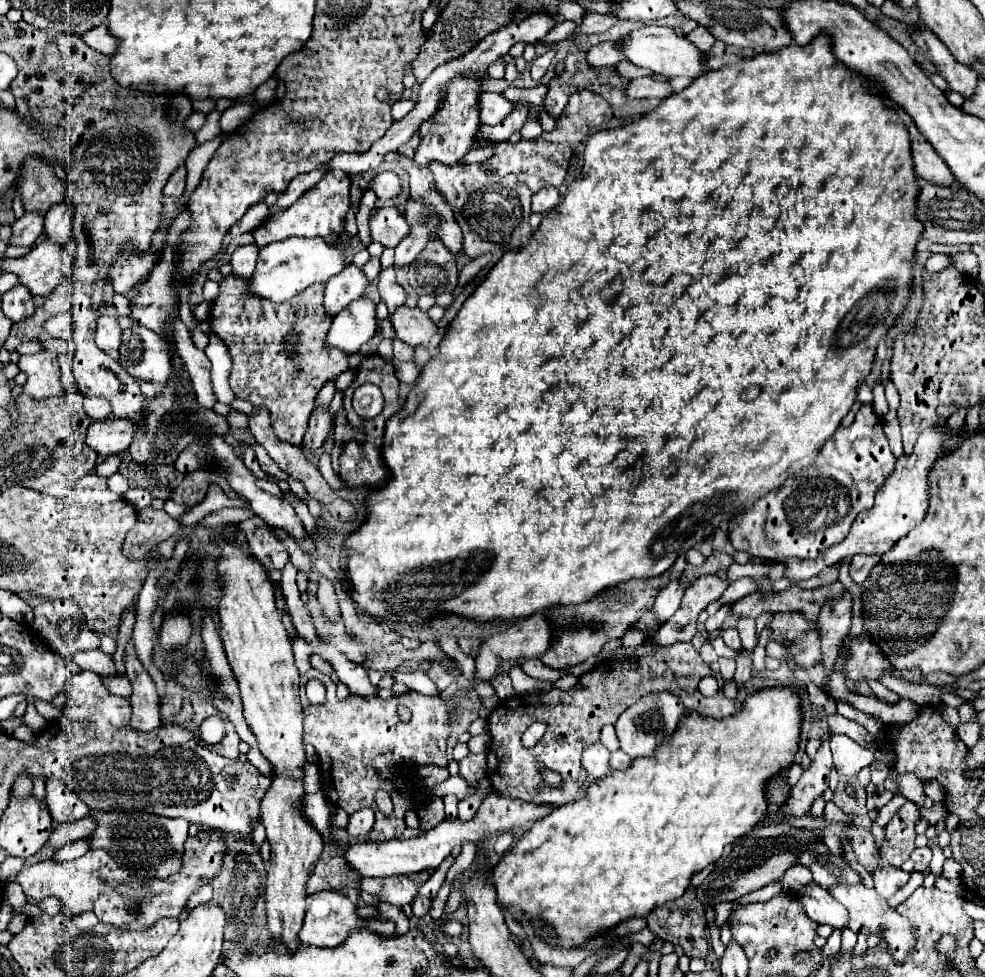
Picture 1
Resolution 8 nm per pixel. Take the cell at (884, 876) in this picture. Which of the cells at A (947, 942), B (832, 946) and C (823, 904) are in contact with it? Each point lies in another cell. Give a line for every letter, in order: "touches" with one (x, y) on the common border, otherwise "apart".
A: apart
B: apart
C: apart

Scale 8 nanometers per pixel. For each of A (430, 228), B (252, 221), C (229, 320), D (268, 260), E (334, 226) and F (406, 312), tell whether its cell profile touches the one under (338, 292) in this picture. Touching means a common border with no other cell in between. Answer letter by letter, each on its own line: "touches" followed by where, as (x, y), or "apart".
A: apart
B: apart
C: touches (323, 303)
D: touches (335, 274)
E: apart
F: apart

